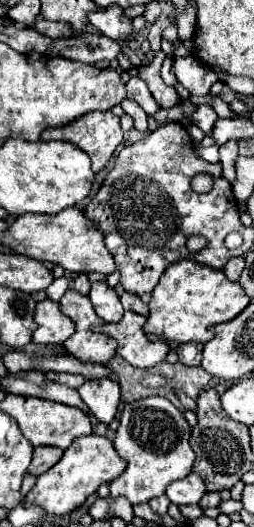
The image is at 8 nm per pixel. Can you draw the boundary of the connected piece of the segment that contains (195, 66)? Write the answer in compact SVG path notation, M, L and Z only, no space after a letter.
M187 55L187 57L175 57L173 73L177 75L177 81L193 95L193 97L205 97L209 95L211 85L217 81L217 73L213 73L209 67L199 63L199 59Z

